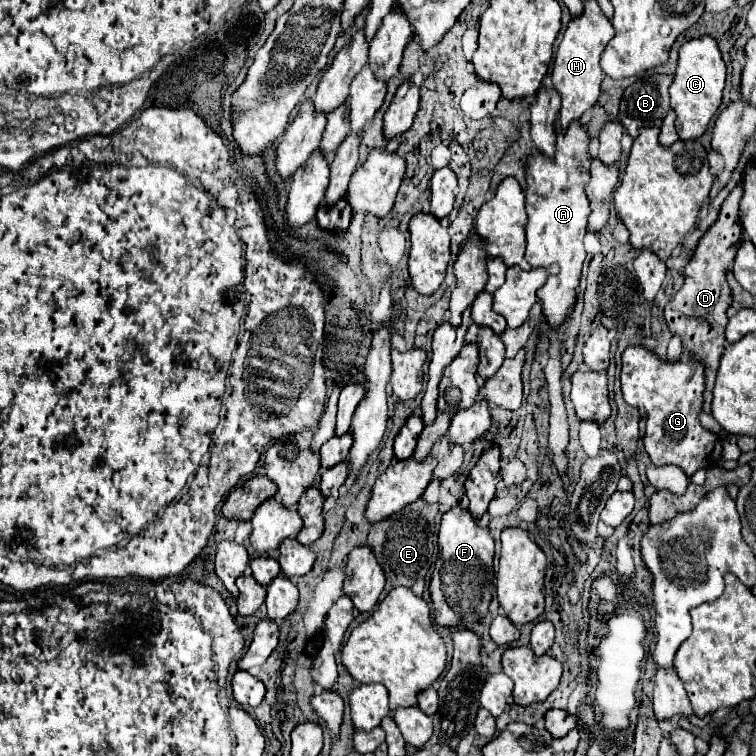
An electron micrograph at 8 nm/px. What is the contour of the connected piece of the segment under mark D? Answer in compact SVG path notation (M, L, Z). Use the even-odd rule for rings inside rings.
M742 180L724 200L718 220L700 238L700 244L694 256L684 268L684 284L676 292L676 296L668 302L666 312L664 312L670 332L674 336L680 336L684 350L690 352L694 358L698 358L698 362L702 362L706 368L706 388L704 388L704 412L706 414L712 412L710 402L712 402L712 388L716 380L716 368L718 368L718 362L726 344L726 336L724 336L724 330L728 324L726 310L732 304L732 290L726 282L726 272L732 268L734 256L738 252L736 248L742 240L742 226L738 218L740 198L742 198Z

